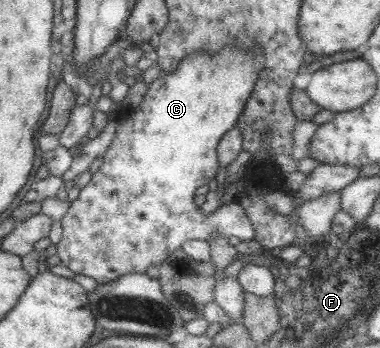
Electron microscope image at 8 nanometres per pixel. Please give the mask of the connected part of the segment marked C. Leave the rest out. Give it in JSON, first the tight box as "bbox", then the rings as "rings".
{"bbox":[55,45,263,284],"rings":[[[229,45],[216,51],[216,53],[193,53],[187,55],[176,66],[174,71],[166,73],[161,71],[160,75],[148,84],[146,93],[142,98],[142,101],[138,104],[138,108],[130,110],[128,115],[124,115],[122,119],[118,118],[118,125],[116,127],[116,133],[110,142],[110,145],[103,153],[102,165],[100,168],[92,174],[90,181],[80,189],[78,197],[69,203],[68,210],[61,217],[62,237],[60,241],[55,245],[57,250],[55,255],[58,255],[61,264],[68,267],[74,274],[86,275],[86,277],[92,277],[97,284],[105,284],[109,281],[114,281],[117,277],[124,275],[125,273],[145,273],[146,269],[152,265],[157,267],[177,249],[181,249],[184,242],[188,240],[199,240],[204,242],[210,242],[214,236],[222,236],[224,238],[234,237],[241,240],[252,240],[254,238],[254,231],[252,224],[248,221],[244,210],[238,203],[231,202],[230,204],[222,205],[215,211],[204,215],[200,211],[196,204],[196,192],[198,186],[208,185],[210,181],[214,181],[218,170],[217,159],[217,143],[218,140],[236,123],[239,119],[239,115],[245,108],[245,101],[252,93],[254,82],[259,74],[260,68],[263,64],[263,57],[259,49],[238,49]]]}

